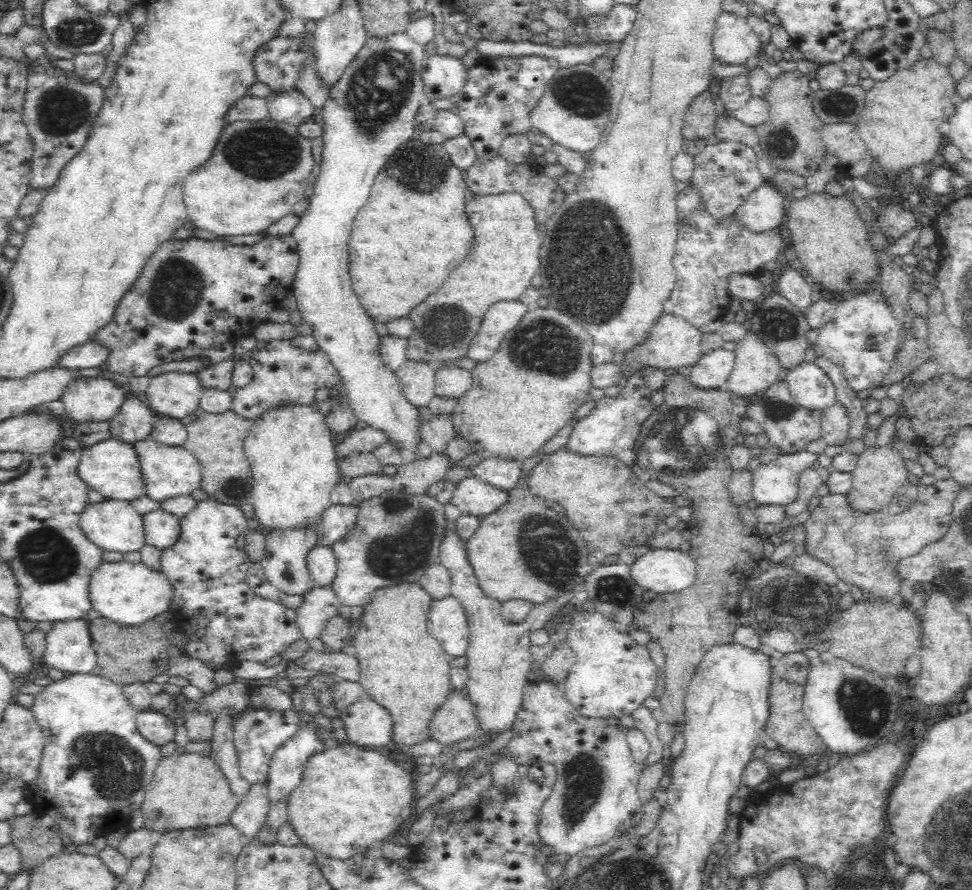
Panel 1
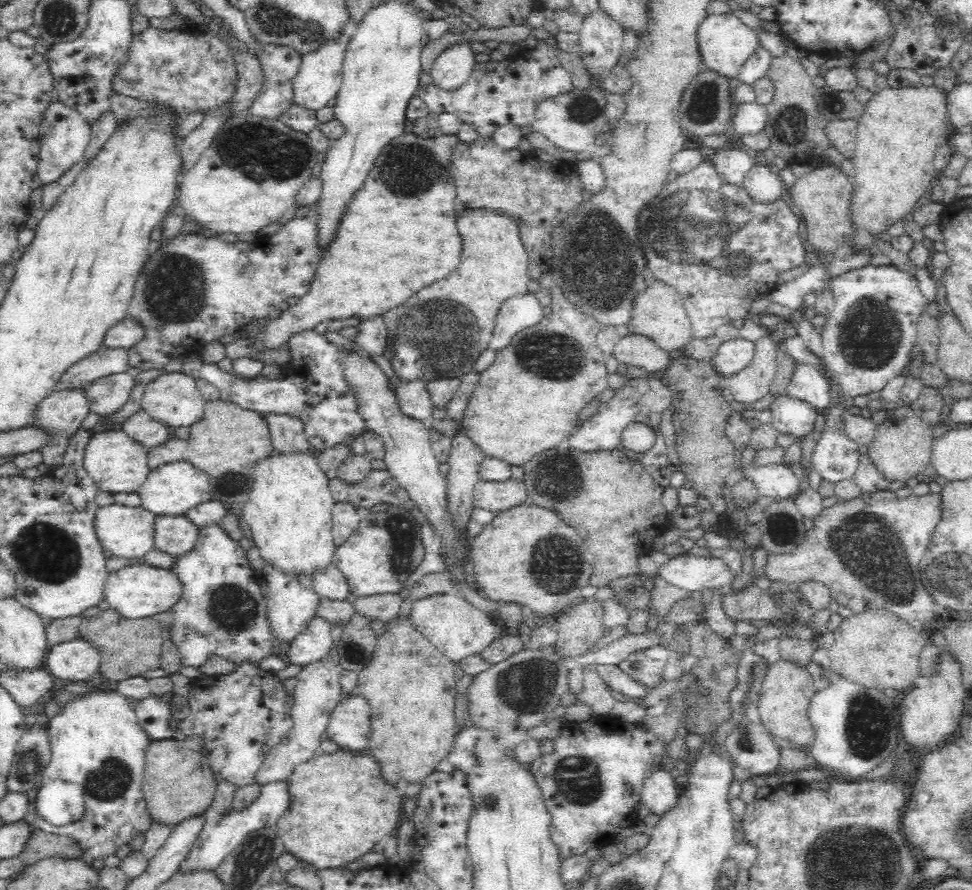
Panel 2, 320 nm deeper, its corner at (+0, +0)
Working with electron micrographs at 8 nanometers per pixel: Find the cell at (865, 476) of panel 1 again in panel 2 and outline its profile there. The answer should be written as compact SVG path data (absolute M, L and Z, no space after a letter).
M908 406L886 409L883 423L877 427L868 447L868 456L879 475L888 482L900 482L916 476L931 462L932 430Z

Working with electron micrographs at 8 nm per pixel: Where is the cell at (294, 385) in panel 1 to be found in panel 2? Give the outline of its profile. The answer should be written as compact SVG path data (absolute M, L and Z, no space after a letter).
M271 412L262 415L268 425L274 451L305 451L309 448L305 433L305 422L300 417L293 414Z

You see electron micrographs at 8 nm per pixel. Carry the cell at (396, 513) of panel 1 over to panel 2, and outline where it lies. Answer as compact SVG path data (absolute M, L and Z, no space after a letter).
M390 504L384 512L364 512L359 527L346 542L335 548L331 558L331 563L336 565L346 578L350 593L357 597L400 593L405 588L404 582L424 560L424 544L422 544L420 527L418 520L412 516L411 509L393 504Z

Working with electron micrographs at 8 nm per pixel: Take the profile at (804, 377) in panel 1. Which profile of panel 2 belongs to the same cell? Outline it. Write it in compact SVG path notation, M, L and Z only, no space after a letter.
M798 364L786 386L785 394L790 398L803 400L818 410L825 410L830 405L830 391L826 378L819 370Z

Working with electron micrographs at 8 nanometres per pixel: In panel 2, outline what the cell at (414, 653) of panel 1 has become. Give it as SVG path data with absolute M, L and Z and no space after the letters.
M397 615L385 625L386 630L376 635L372 659L357 672L358 684L353 692L362 695L372 709L368 752L380 764L384 778L390 782L406 780L408 783L421 783L450 752L455 735L459 731L454 713L454 668L453 664L437 652L429 640L414 627L411 616Z

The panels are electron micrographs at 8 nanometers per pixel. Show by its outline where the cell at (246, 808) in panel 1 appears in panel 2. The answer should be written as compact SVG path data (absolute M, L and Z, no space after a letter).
M329 657L322 662L309 662L295 676L297 683L292 695L294 702L291 708L295 728L282 742L268 750L254 775L254 784L261 787L272 782L288 779L297 764L310 760L310 757L316 754L315 750L321 742L320 736L327 729L334 707L344 696L339 680L342 669L336 659Z

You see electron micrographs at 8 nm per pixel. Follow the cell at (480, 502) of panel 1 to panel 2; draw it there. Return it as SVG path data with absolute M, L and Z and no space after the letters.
M480 479L473 490L473 505L493 513L508 510L524 503L526 487L523 480L508 479L504 482L486 482Z

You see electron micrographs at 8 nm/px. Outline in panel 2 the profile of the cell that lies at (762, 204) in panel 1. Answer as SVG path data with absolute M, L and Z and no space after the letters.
M757 161L753 168L746 173L741 185L744 192L756 203L769 205L778 198L786 198L786 186L777 171L768 165Z

